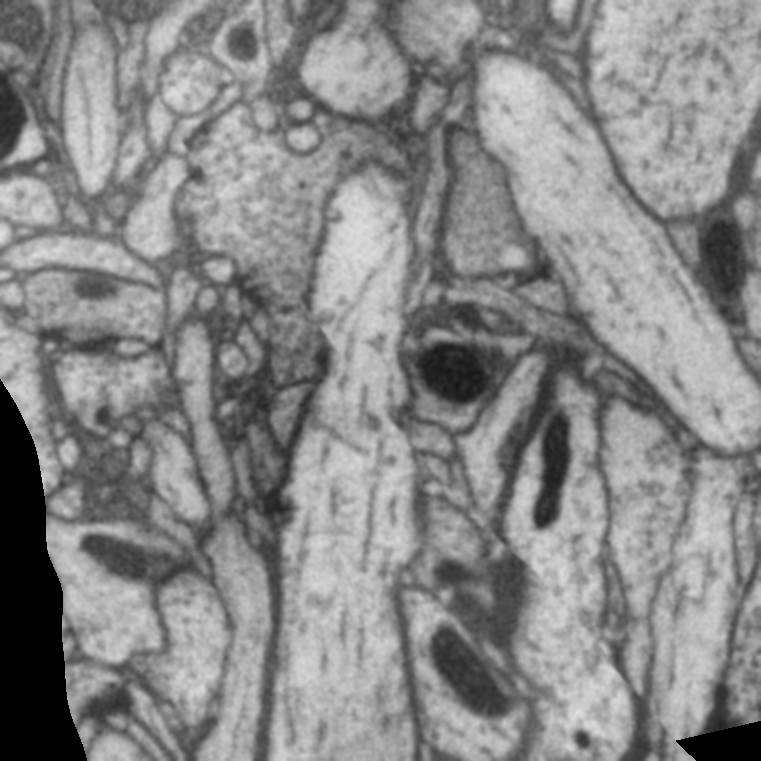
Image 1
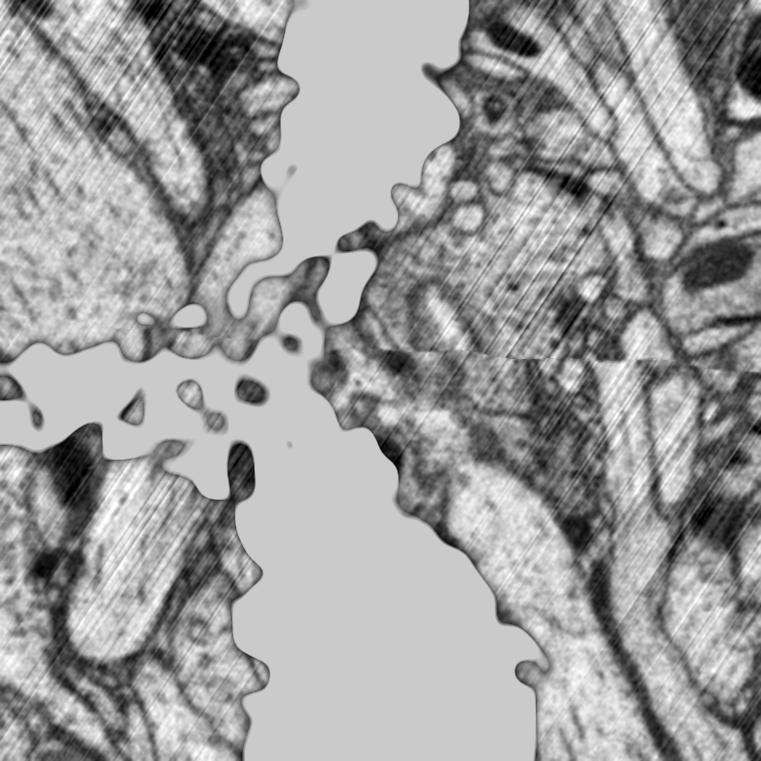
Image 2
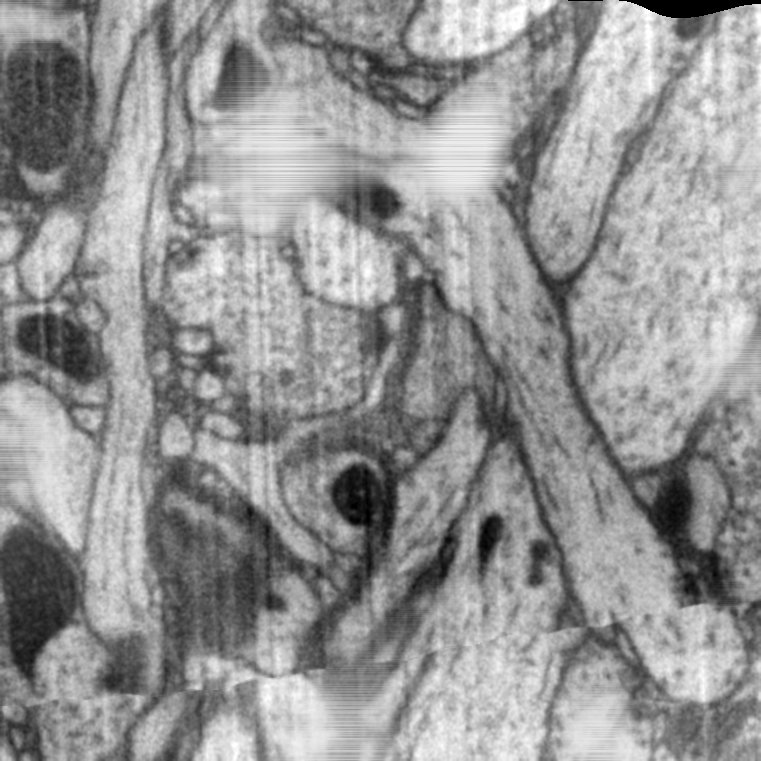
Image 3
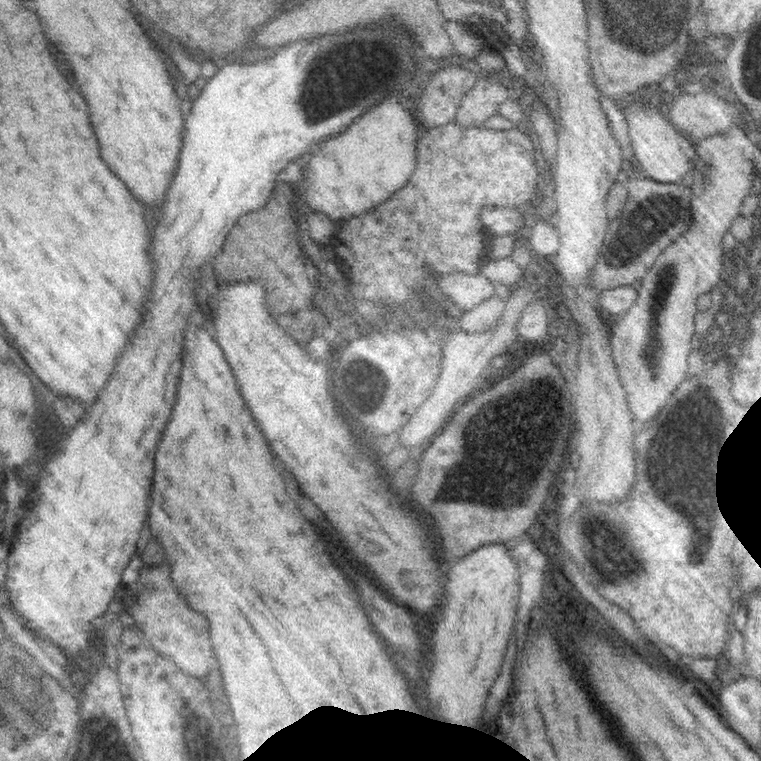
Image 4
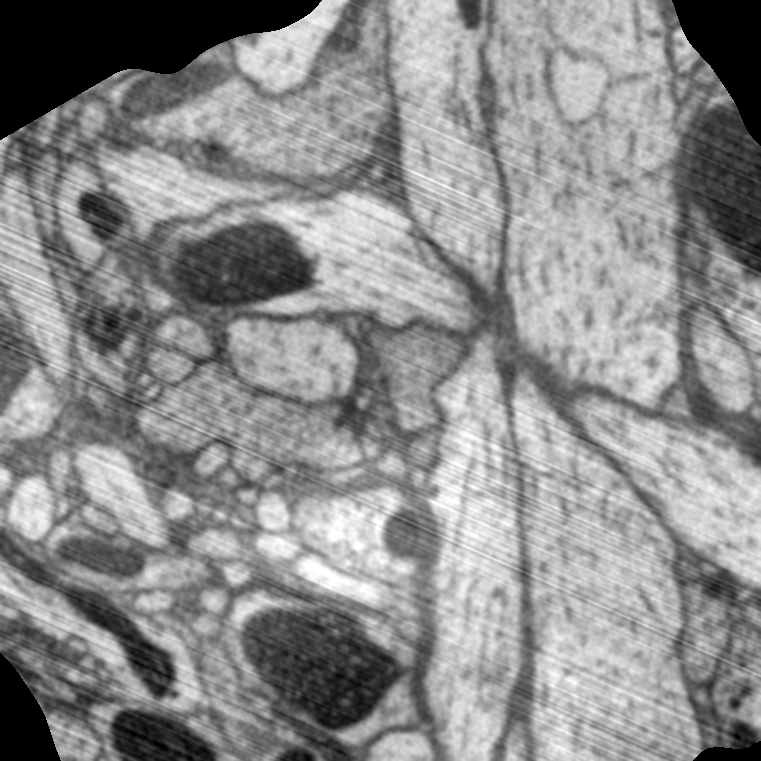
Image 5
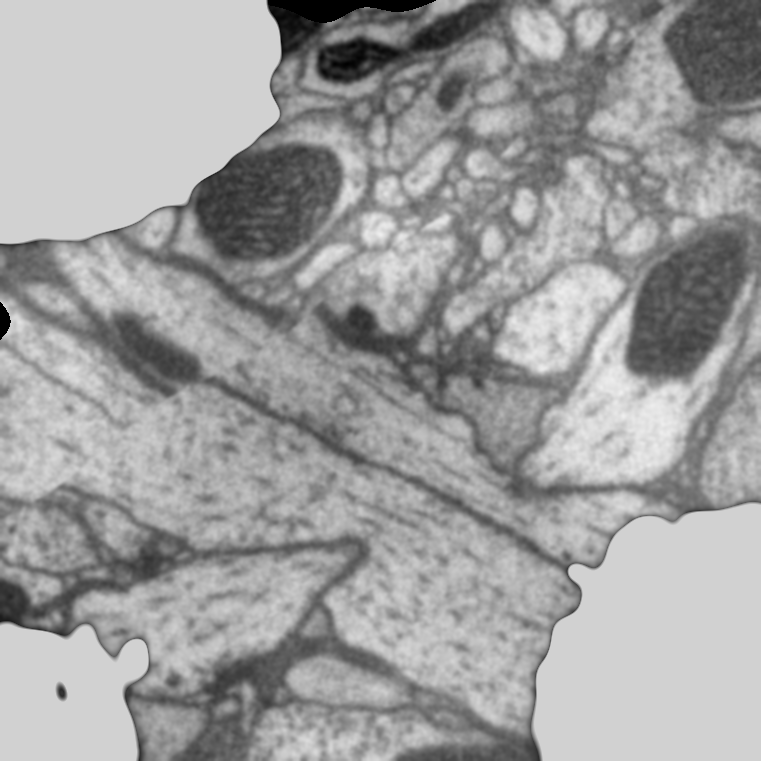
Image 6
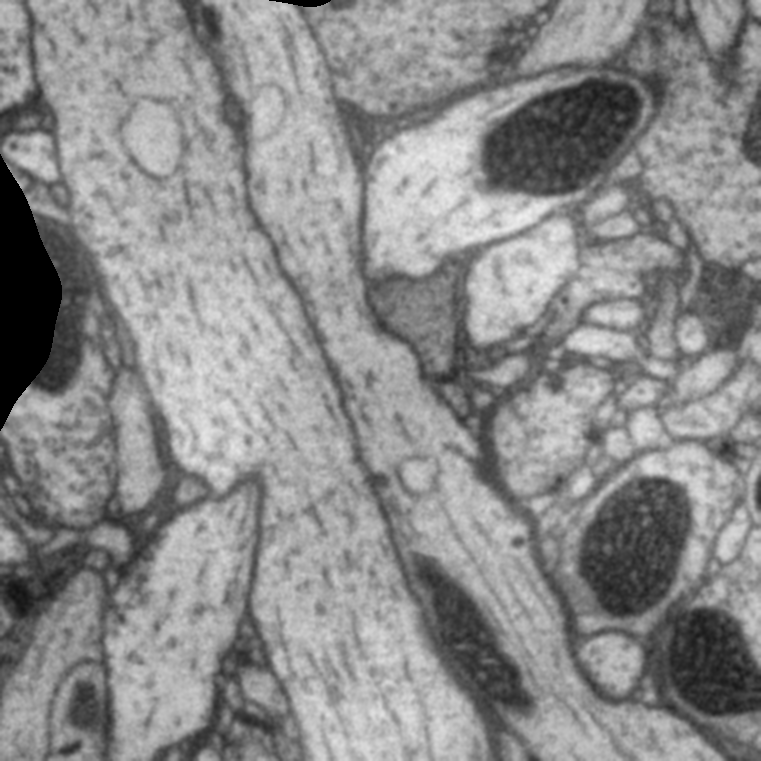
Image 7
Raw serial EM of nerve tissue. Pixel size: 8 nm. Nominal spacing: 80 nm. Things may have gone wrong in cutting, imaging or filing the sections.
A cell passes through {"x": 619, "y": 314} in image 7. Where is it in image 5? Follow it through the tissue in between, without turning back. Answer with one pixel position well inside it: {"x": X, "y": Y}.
{"x": 211, "y": 461}

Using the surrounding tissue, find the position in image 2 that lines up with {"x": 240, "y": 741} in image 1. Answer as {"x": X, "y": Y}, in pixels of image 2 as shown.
{"x": 690, "y": 742}

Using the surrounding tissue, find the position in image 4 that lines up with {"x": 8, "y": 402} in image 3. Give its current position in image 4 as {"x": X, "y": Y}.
{"x": 703, "y": 279}

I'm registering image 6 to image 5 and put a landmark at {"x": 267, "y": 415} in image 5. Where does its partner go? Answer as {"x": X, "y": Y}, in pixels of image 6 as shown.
{"x": 527, "y": 266}

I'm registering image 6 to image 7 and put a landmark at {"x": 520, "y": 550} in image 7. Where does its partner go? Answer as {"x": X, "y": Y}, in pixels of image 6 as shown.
{"x": 258, "y": 312}

